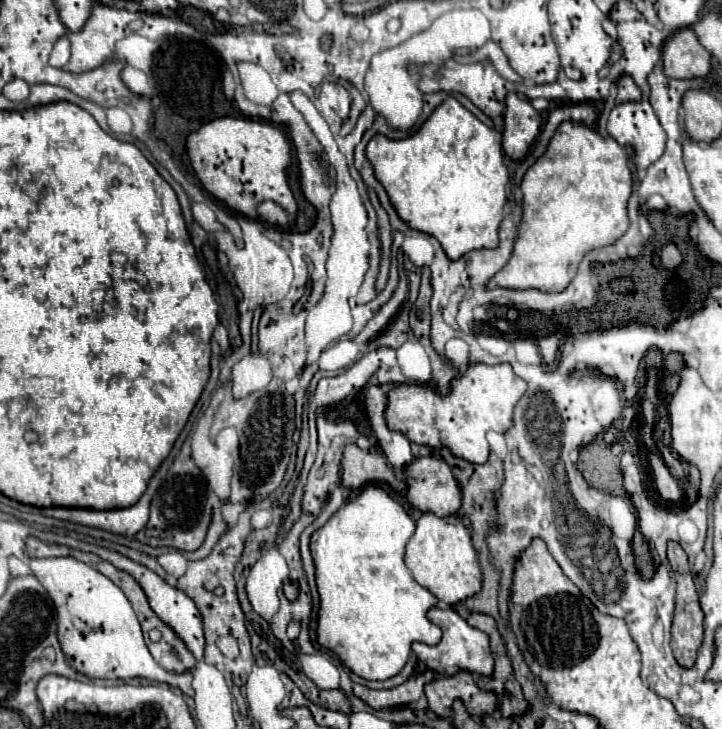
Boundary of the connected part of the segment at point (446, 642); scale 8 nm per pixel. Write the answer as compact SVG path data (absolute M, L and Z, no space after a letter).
M431 607L431 611L427 613L427 619L443 629L443 637L433 647L429 647L425 643L413 643L413 653L417 655L417 659L421 663L425 663L429 669L433 669L441 675L455 675L461 669L471 671L471 673L479 673L479 675L491 675L493 673L493 655L489 649L489 637L483 631L479 631L477 627L471 627L451 607L447 607L447 609Z

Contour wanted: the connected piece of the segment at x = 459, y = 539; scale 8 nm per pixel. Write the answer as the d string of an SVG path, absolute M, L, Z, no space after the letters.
M423 513L417 521L417 529L407 543L405 565L413 579L429 589L441 603L457 605L467 597L481 591L481 569L477 563L477 553L471 545L471 535L457 515L437 517L433 513Z

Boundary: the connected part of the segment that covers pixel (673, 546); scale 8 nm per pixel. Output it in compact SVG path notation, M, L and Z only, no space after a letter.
M671 541L669 549L667 549L667 557L671 561L671 567L673 567L675 579L677 579L677 599L675 599L675 617L673 617L673 629L671 629L671 647L673 647L673 655L675 655L677 663L681 667L691 667L695 663L697 651L703 643L703 611L699 607L699 593L693 583L693 573L689 569L689 561L687 561L687 555L681 549L681 545Z

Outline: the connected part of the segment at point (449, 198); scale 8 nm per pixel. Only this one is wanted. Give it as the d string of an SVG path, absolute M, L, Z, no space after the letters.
M447 97L441 101L427 121L405 139L387 139L375 135L365 149L365 155L373 167L377 181L385 187L391 205L395 207L401 221L411 229L435 237L451 261L463 257L475 249L495 249L499 243L499 223L503 219L503 205L507 201L509 173L503 163L501 133L483 125L471 115L457 99Z

